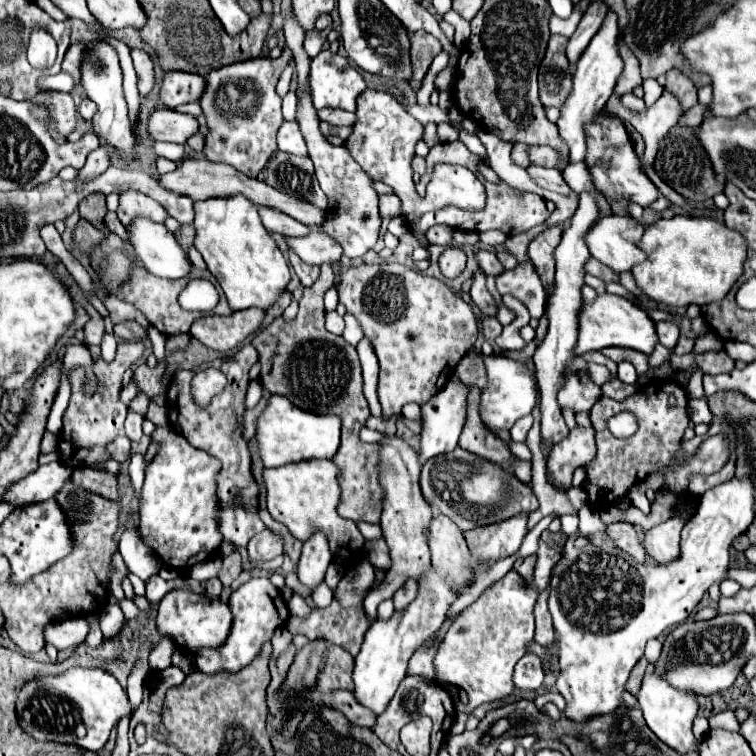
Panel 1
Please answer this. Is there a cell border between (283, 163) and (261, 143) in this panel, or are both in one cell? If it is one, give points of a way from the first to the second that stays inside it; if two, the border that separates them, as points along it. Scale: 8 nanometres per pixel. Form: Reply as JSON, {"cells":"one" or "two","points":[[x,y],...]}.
{"cells":"two","points":[[257,178],[259,172],[269,163],[273,154],[278,151]]}

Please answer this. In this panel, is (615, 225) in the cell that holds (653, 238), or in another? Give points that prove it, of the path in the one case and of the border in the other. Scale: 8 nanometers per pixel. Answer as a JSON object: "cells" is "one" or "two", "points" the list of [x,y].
{"cells":"two","points":[[631,271],[637,264],[640,264],[646,258],[646,254],[636,245],[636,243],[642,238],[642,235],[644,234],[644,228]]}

